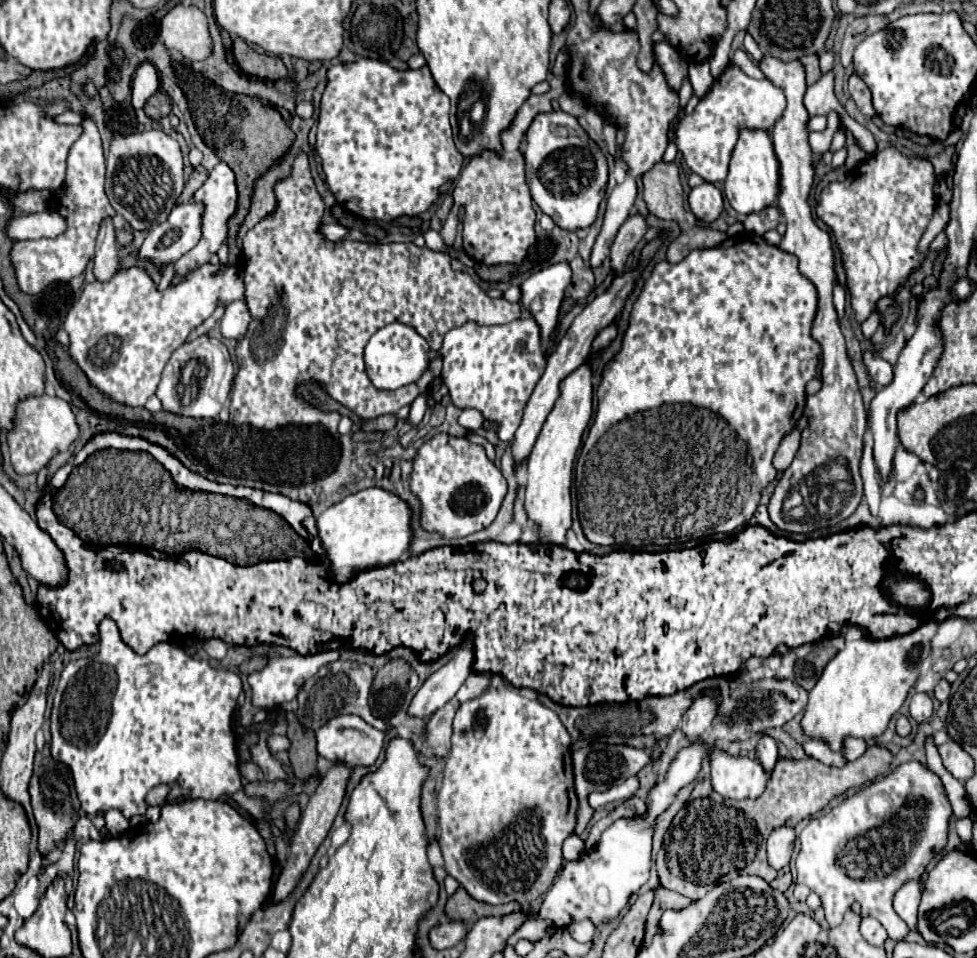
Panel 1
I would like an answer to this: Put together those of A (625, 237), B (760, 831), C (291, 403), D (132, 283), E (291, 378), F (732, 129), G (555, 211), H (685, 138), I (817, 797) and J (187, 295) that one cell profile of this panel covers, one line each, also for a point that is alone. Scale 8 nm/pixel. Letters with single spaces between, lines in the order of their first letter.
A
B I
C E
D J
F H
G

